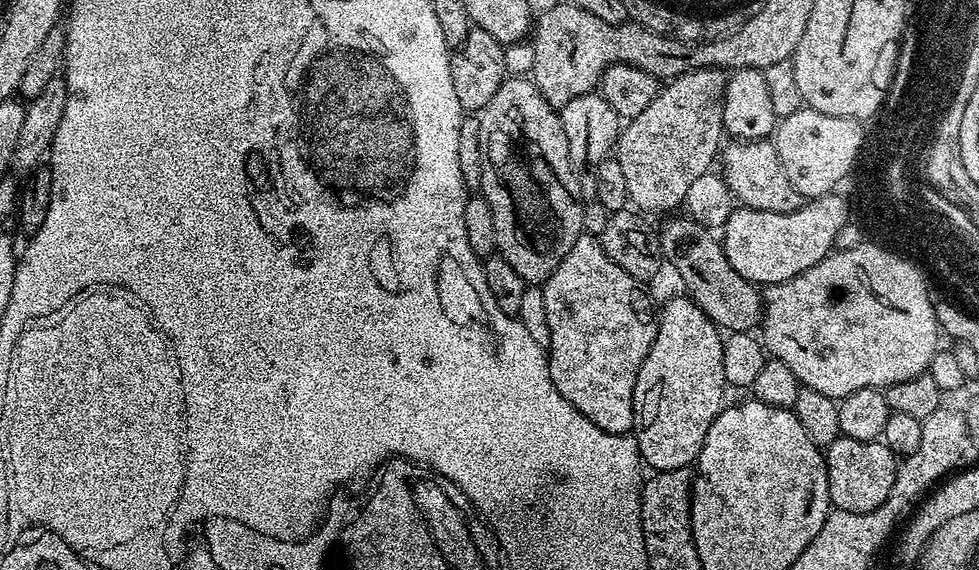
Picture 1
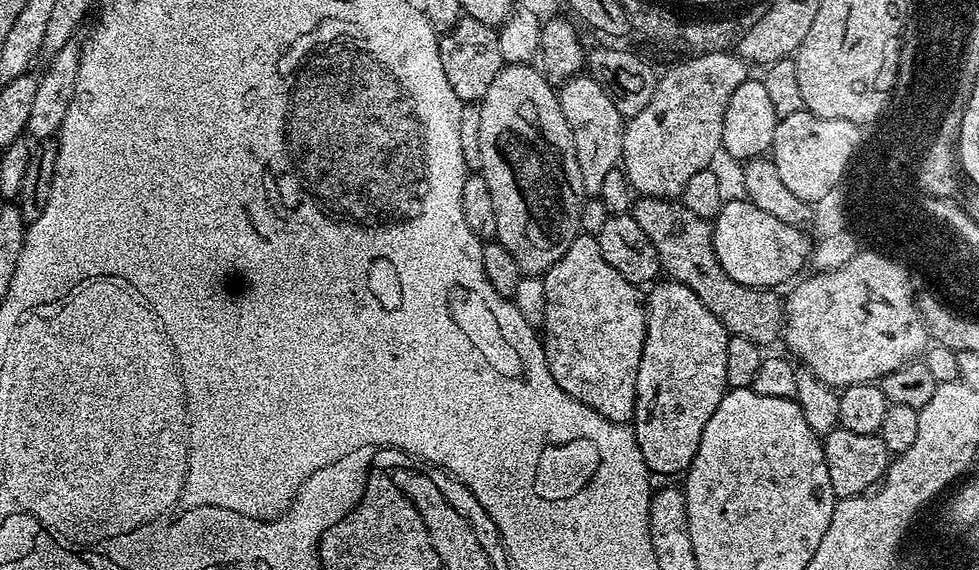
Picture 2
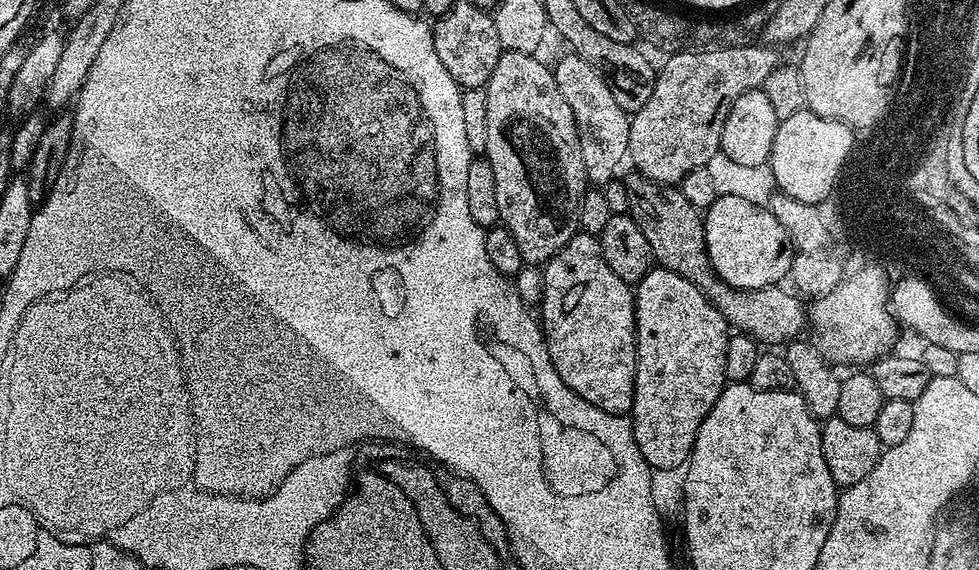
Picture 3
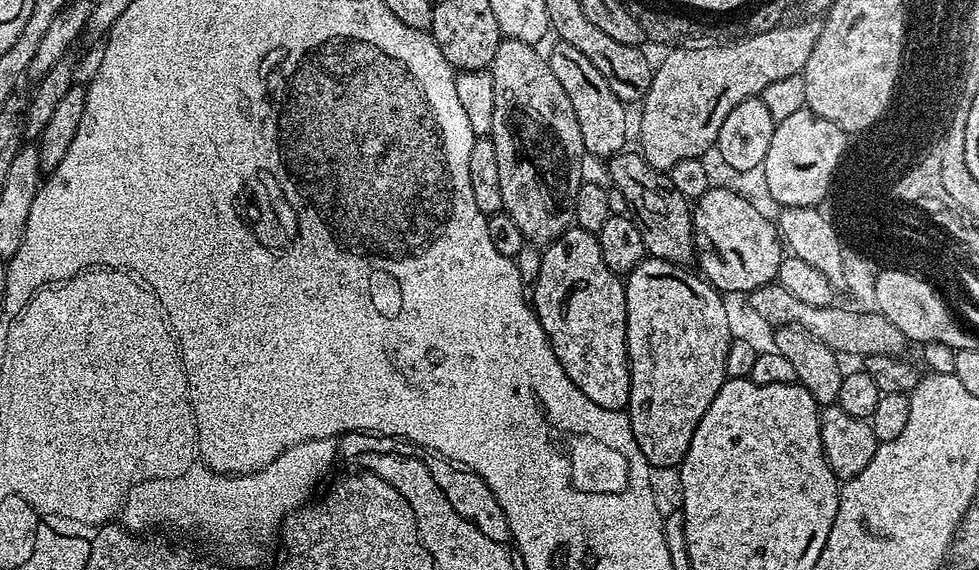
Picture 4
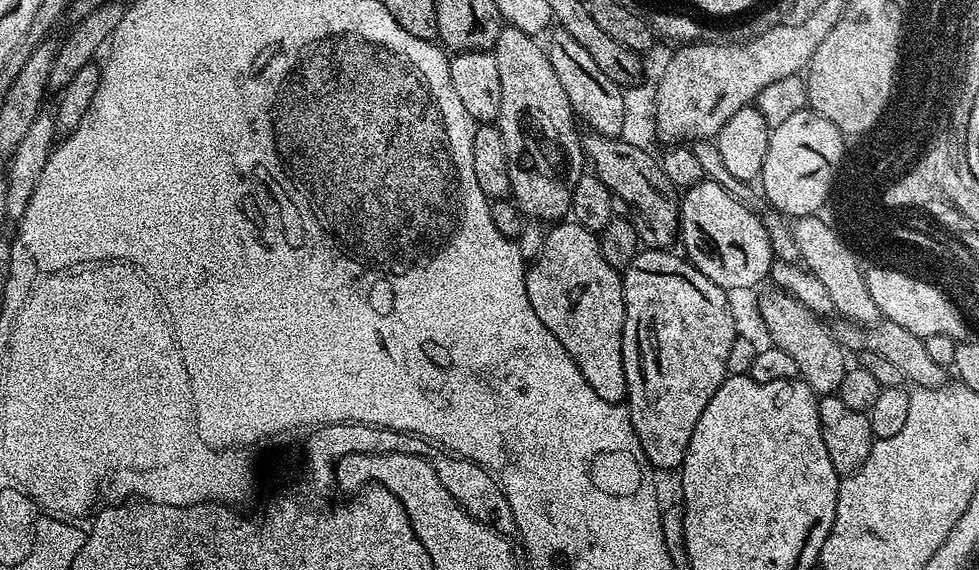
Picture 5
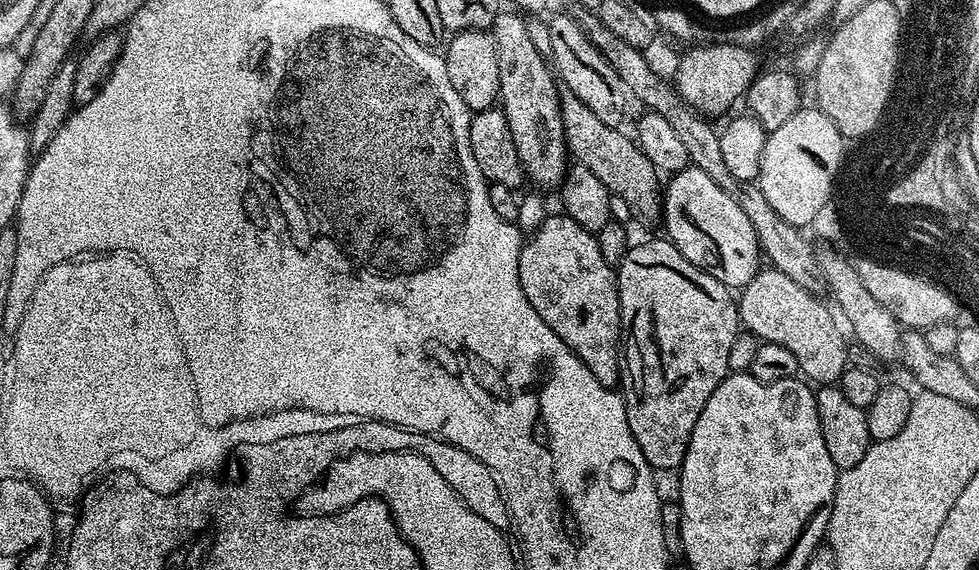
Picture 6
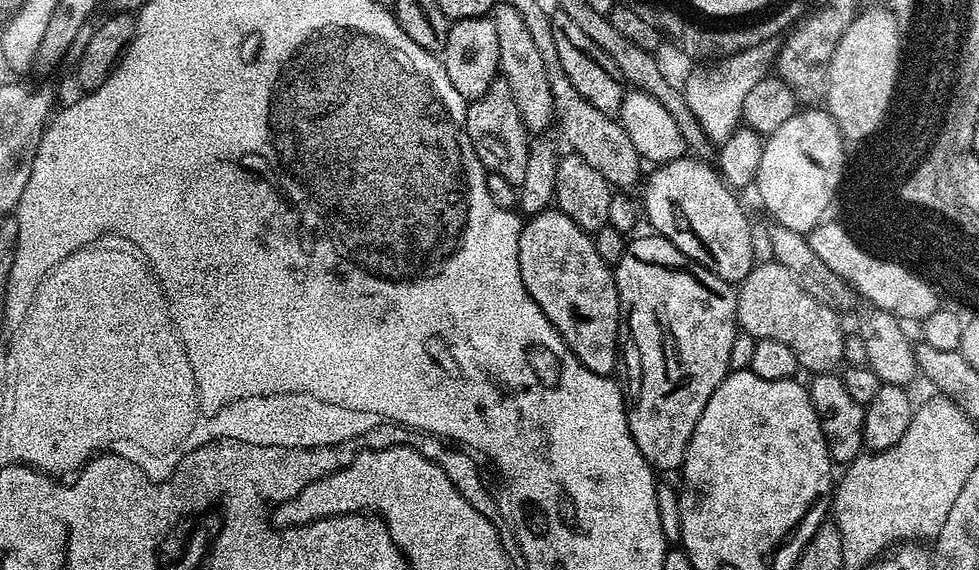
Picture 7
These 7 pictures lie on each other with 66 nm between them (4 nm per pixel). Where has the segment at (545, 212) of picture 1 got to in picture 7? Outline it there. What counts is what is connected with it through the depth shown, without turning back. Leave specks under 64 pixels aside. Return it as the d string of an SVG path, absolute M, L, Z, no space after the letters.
M505 2L497 3L490 15L494 22L494 31L498 34L499 75L508 83L514 94L514 102L518 106L525 129L529 133L544 134L548 123L553 123L553 108L545 67L542 66L541 56L534 46L533 36L526 30L518 10L514 10L514 7Z

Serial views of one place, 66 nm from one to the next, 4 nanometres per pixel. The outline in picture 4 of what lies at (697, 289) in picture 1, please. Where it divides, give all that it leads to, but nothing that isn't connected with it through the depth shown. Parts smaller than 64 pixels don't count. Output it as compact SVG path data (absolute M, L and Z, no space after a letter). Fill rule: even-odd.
M625 150L608 161L611 185L626 198L629 213L642 236L645 253L663 261L687 265L695 257L691 203L675 189L671 177L650 167L641 153ZM779 282L763 284L762 287L751 293L752 308L764 320L769 320L772 326L795 326L805 328L810 334L814 334L814 338L818 338L820 342L826 346L830 346L832 351L837 354L843 354L845 357L857 356L863 358L873 356L874 354L886 354L887 356L903 357L906 341L902 330L898 330L898 326L894 326L894 322L886 319L880 311L877 310L857 310L852 306L826 306L826 305L808 305L806 302L800 301L797 297L786 289Z

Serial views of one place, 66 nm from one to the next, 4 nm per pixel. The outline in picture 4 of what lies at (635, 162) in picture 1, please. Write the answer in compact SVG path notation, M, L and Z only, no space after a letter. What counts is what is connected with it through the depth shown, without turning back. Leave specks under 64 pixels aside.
M808 18L812 20L804 20L801 24L792 24L793 22L785 23L783 26L775 28L774 30L766 30L766 34L754 34L745 40L734 40L731 44L715 44L714 46L706 46L702 50L686 50L685 48L674 48L667 53L661 64L655 65L652 73L652 81L650 82L650 90L644 95L642 107L644 113L640 116L640 147L639 151L642 153L645 162L650 167L661 170L670 170L678 162L683 160L695 160L703 157L704 151L707 148L711 149L718 138L718 130L722 130L722 122L726 122L726 114L730 114L730 110L734 110L734 106L738 106L738 102L743 100L751 100L759 97L762 90L766 90L766 86L770 86L770 82L778 82L782 78L790 78L791 76L798 76L803 73L806 62L810 62L810 53L814 51L814 42L818 42L818 38L824 29L823 23L816 18Z

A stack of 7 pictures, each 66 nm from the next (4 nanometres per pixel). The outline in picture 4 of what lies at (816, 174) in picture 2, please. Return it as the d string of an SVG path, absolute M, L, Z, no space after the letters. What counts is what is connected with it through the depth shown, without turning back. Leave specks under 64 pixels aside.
M810 111L793 114L779 121L770 138L770 150L766 150L763 166L767 185L777 202L785 208L819 204L826 194L824 184L828 184L828 175L832 164L840 156L840 132L826 118L815 116Z

